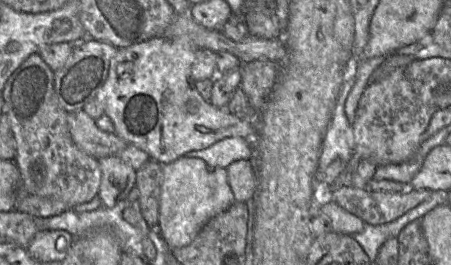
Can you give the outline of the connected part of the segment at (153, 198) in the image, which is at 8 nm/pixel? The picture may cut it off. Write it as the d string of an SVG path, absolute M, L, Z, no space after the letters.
M150 158L136 171L135 186L139 190L141 213L151 229L159 221L161 184L162 164Z

